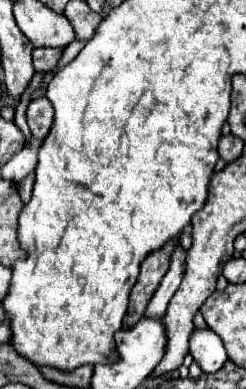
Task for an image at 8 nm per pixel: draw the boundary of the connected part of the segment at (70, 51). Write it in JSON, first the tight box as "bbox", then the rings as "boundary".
{"bbox":[57,41,85,67],"boundary":[[[73,41],[71,45],[67,45],[65,47],[65,53],[63,53],[63,57],[61,57],[61,61],[59,61],[59,65],[57,67],[63,67],[69,59],[73,59],[77,53],[79,53],[79,49],[85,45],[85,41]]]}

